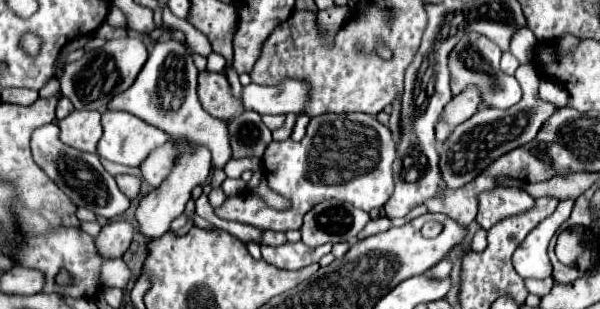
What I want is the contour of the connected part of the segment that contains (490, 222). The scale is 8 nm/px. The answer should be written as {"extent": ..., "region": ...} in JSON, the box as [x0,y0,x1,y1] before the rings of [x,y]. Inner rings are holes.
{"extent":[476,186,534,230],"region":[[[498,186],[494,192],[486,192],[478,200],[480,200],[480,206],[478,206],[476,222],[484,230],[488,230],[504,218],[524,214],[534,208],[534,198],[526,192],[520,192],[520,188]]]}

